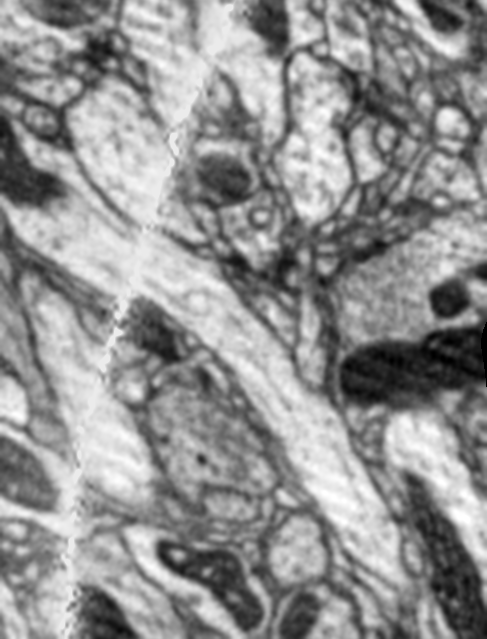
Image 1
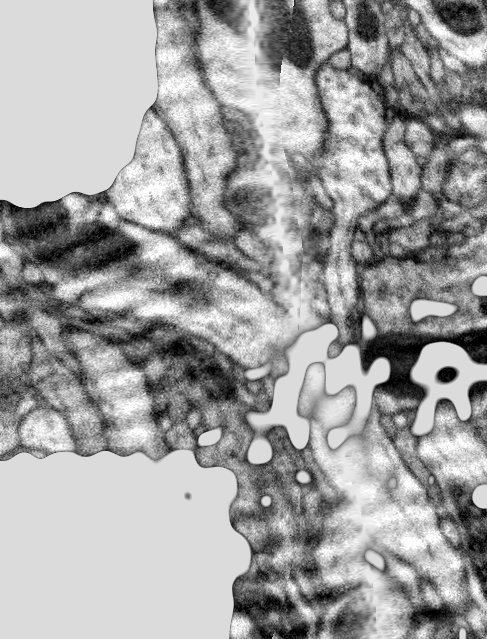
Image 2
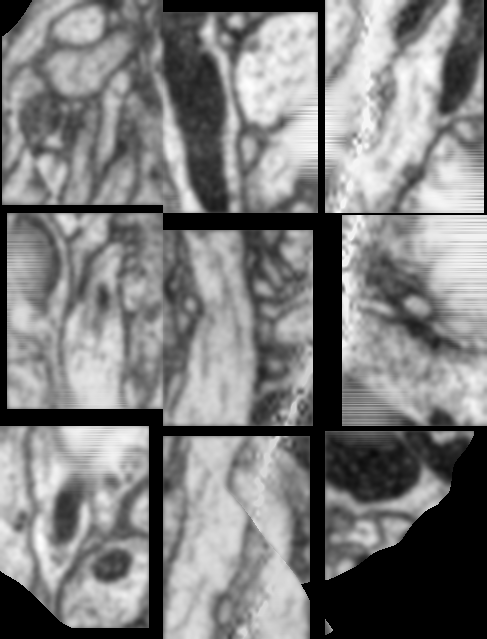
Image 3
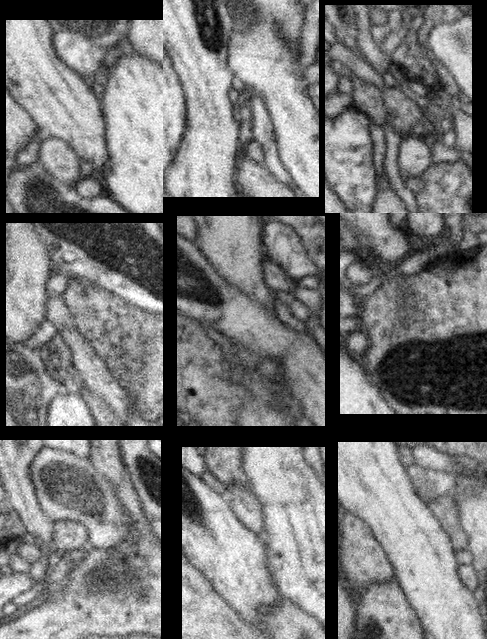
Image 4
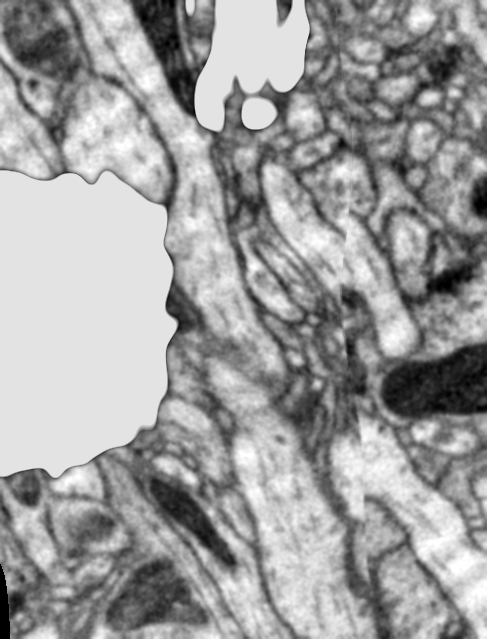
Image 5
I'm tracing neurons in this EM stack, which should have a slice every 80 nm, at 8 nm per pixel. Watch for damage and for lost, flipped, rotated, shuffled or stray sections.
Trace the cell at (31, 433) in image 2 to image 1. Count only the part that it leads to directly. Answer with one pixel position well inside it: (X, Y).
(1, 395)

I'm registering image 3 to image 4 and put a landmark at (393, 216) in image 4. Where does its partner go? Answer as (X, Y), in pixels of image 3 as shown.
(417, 269)

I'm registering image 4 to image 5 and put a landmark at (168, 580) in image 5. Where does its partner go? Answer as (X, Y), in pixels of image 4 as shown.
(137, 563)

